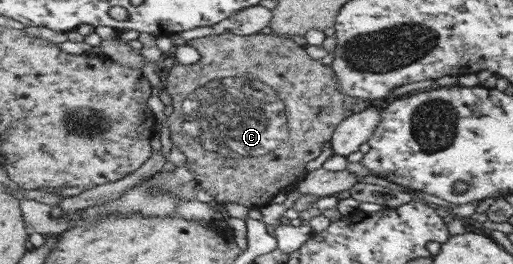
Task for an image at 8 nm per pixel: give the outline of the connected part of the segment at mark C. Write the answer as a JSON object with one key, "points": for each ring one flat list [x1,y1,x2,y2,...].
{"points":[[261,31,250,36,235,35,232,33,212,35,192,39,186,44,191,45,200,54,200,59,193,65,180,65,178,63,170,70,167,90,173,98,173,105,177,107,168,117,167,125,169,139,172,146,179,149,180,154,187,155,187,169,195,175,198,183,203,184,206,192,216,198,222,205,230,203,245,204,249,209,259,209,261,206,270,204,277,193,284,192,288,186,298,184,308,174,307,163,317,159,323,153,323,145,331,143,338,125,351,115,366,110,367,100,344,94,338,87,338,79,333,67,325,65,319,59,311,59,302,41,283,38,279,34]]}

